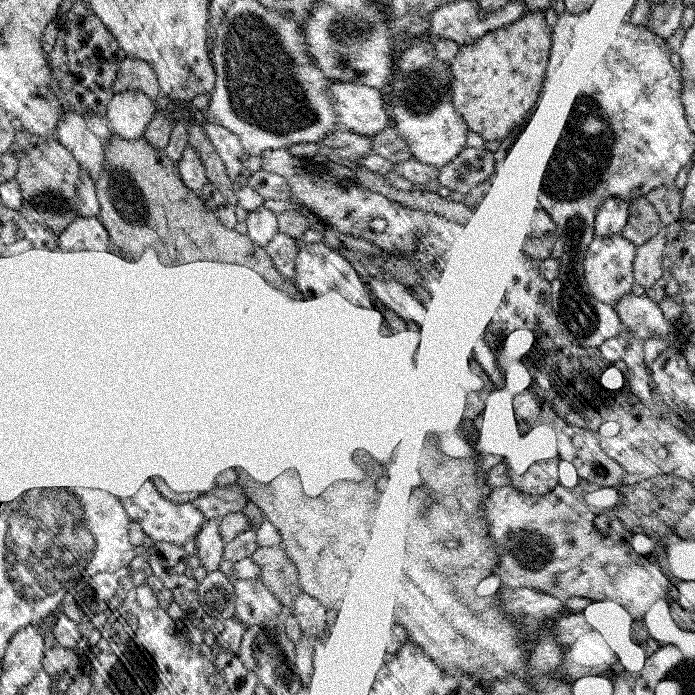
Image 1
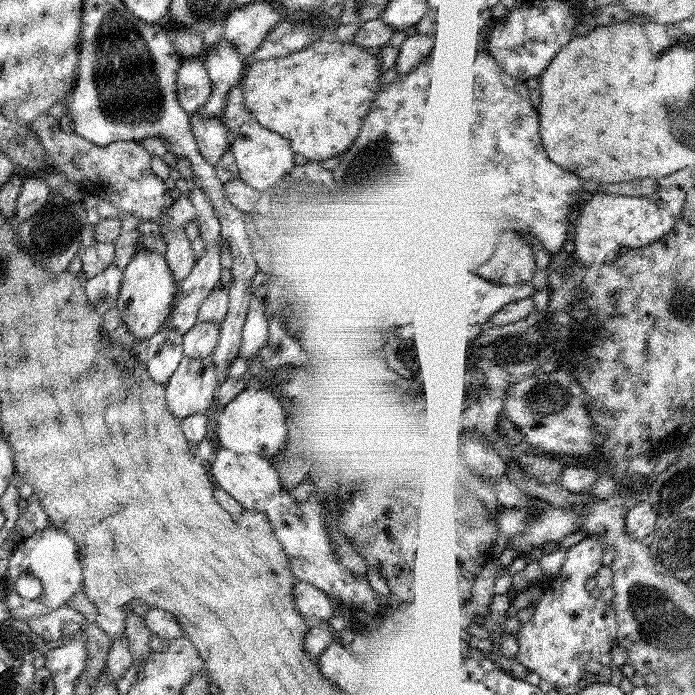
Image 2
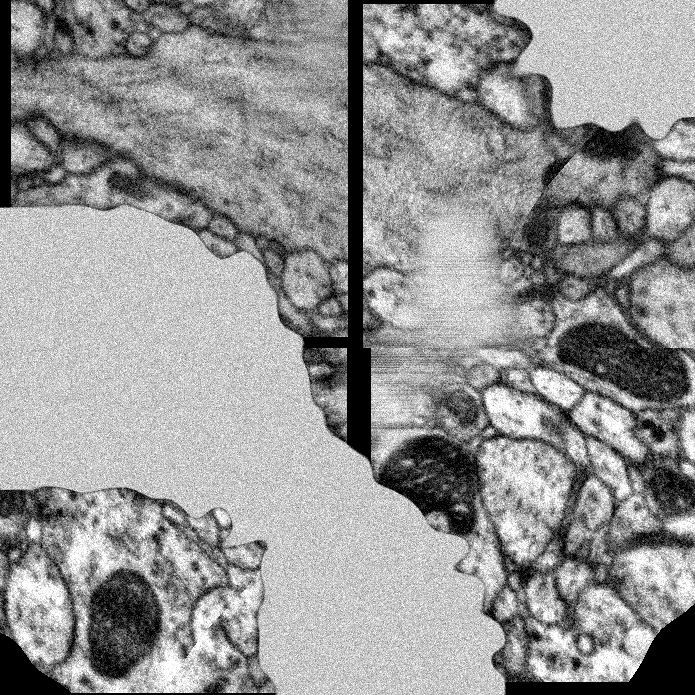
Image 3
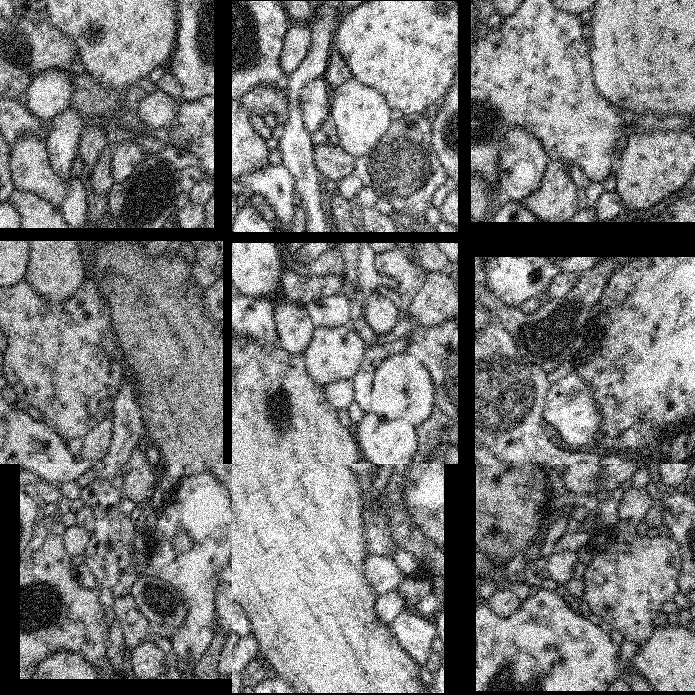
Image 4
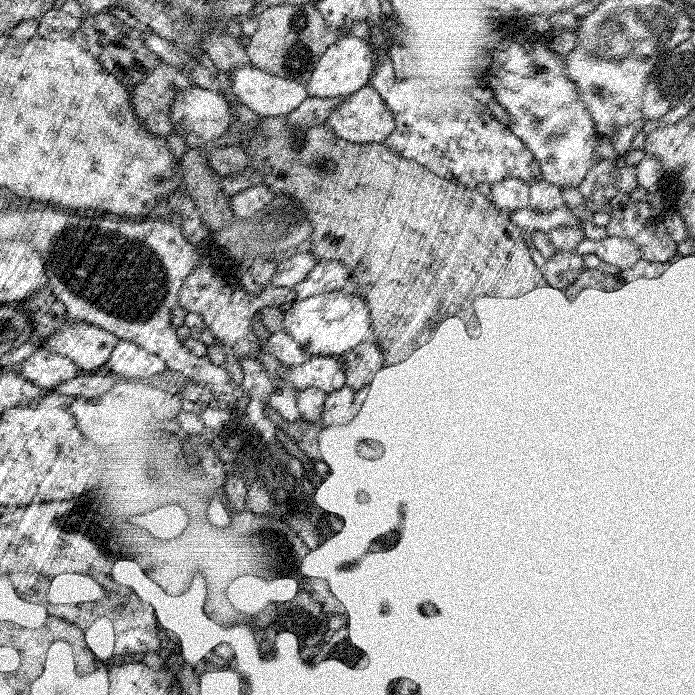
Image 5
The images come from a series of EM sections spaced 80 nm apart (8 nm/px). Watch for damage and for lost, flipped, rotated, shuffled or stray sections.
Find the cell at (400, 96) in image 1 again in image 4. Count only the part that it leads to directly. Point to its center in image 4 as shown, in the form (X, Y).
(361, 115)

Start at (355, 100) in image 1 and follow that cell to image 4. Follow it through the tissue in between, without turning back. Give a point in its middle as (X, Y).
(314, 99)

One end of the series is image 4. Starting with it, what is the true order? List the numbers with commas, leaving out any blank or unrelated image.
4, 2, 5, 3, 1

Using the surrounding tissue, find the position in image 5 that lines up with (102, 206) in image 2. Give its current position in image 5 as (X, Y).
(243, 272)

